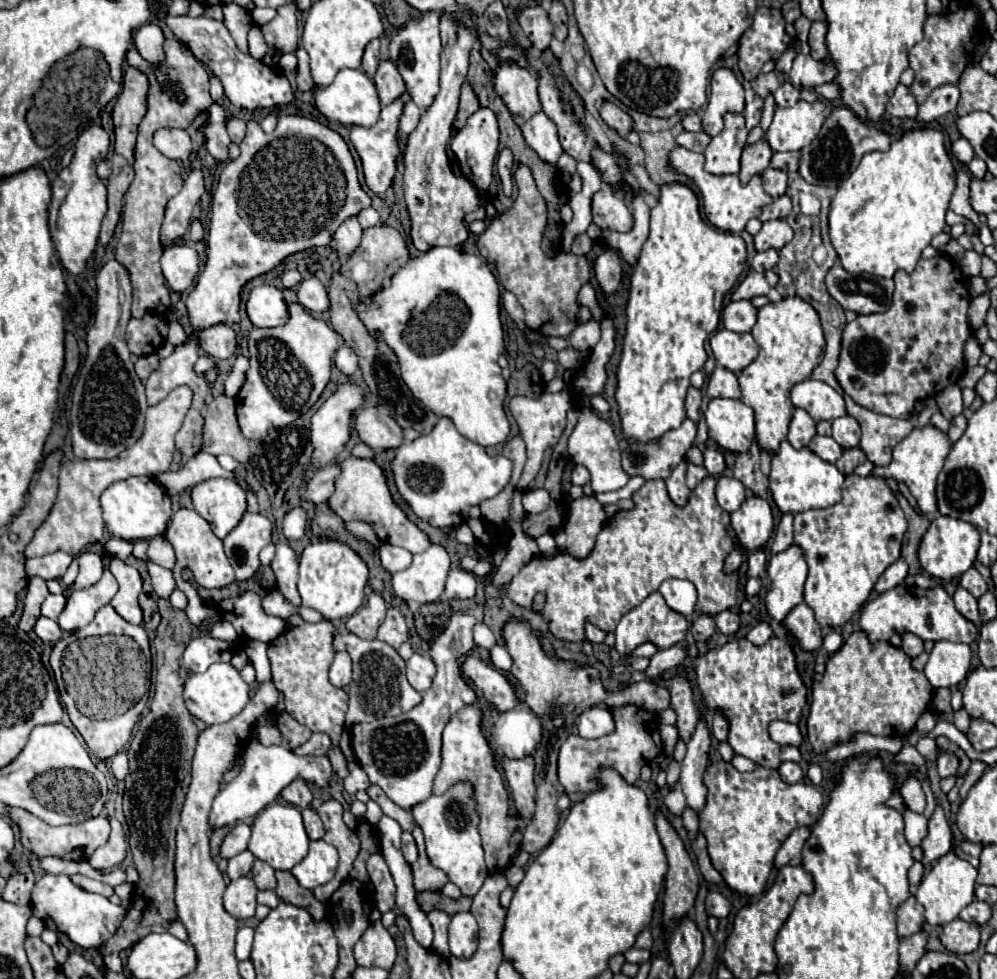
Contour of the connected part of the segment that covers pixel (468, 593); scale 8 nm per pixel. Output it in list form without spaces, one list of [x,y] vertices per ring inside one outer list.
[[[451,568],[445,582],[445,598],[453,598],[453,600],[473,598],[475,588],[477,588],[477,578],[471,572],[463,568]]]

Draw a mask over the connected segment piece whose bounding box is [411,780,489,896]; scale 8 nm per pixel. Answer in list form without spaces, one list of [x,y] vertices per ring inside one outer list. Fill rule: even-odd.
[[[467,780],[455,782],[445,794],[441,796],[433,794],[427,800],[415,804],[411,812],[425,834],[427,856],[431,858],[431,862],[443,872],[447,872],[449,880],[459,886],[463,896],[475,896],[475,892],[479,892],[489,872],[483,860],[483,848],[479,836],[479,812],[475,808],[473,784]]]

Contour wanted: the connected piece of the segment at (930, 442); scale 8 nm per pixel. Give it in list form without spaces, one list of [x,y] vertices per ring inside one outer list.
[[[925,426],[923,430],[913,430],[907,438],[903,438],[893,448],[893,462],[887,468],[875,467],[872,475],[893,478],[899,482],[905,482],[909,486],[909,492],[913,494],[919,509],[924,515],[937,511],[936,483],[937,476],[943,468],[943,460],[947,458],[947,452],[951,450],[951,442],[947,434],[939,432],[933,426]]]

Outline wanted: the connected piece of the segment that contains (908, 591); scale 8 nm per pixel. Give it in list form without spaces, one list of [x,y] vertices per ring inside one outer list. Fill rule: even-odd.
[[[899,584],[873,600],[867,602],[867,606],[861,610],[859,626],[863,632],[867,632],[867,638],[871,642],[889,640],[895,632],[903,636],[905,632],[911,632],[919,636],[921,640],[949,640],[949,642],[965,642],[971,644],[977,638],[977,628],[973,622],[969,622],[953,604],[953,598],[945,592],[943,586],[933,588],[919,588],[919,586],[905,586]]]

